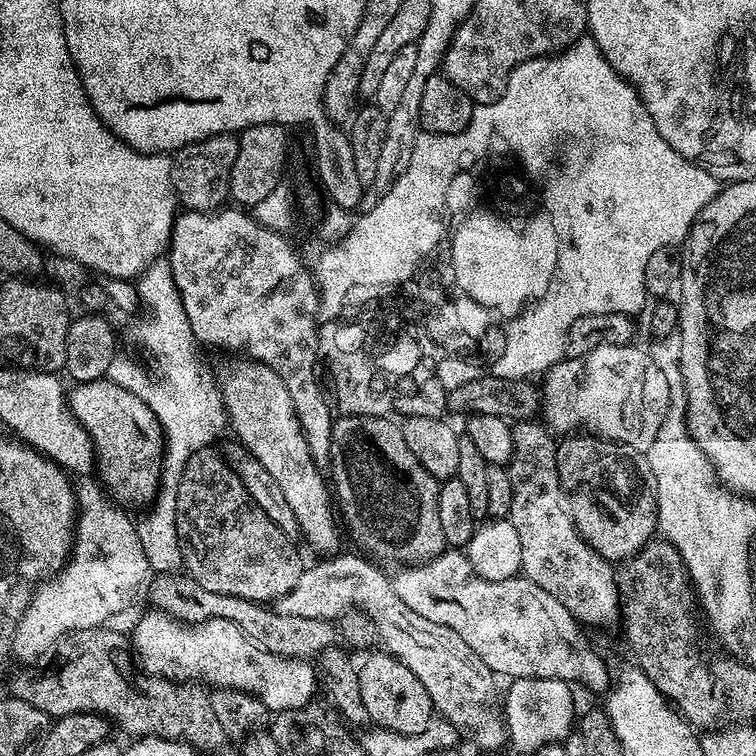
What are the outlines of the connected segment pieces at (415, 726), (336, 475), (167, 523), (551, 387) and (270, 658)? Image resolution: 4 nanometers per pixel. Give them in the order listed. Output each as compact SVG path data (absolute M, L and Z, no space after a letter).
M376 650L363 658L364 665L358 668L362 705L366 706L370 721L377 728L389 728L398 734L418 734L433 723L434 709L426 686L402 661L384 650Z
M341 416L339 418L333 419L332 422L332 441L330 442L330 450L328 451L328 460L330 461L330 465L332 464L332 478L330 476L330 484L331 487L334 489L334 496L335 499L338 501L338 512L339 515L342 517L344 515L344 520L348 523L348 532L350 535L356 539L355 547L359 549L361 553L367 554L373 561L381 562L380 560L385 560L386 563L392 564L397 560L397 565L400 566L411 566L413 564L423 564L425 560L433 560L435 556L440 555L441 552L445 551L446 545L444 543L444 535L442 534L442 521L438 518L438 494L440 493L440 484L436 479L430 475L429 472L424 469L422 466L422 462L418 462L418 458L414 458L414 454L410 454L410 446L406 446L406 438L402 438L402 430L400 429L400 424L394 422L391 424L391 419L385 418L383 416Z
M167 259L155 260L145 272L140 273L135 285L140 294L141 305L145 309L148 307L148 313L136 324L136 340L156 359L156 368L160 371L160 376L151 376L142 365L135 364L132 360L117 358L110 366L107 379L121 384L126 390L130 390L135 396L142 398L142 402L146 402L146 406L150 406L150 410L154 410L160 423L160 429L164 431L164 466L160 477L160 490L156 493L155 500L145 511L149 512L141 520L137 519L135 525L138 542L142 542L142 554L146 554L146 562L152 567L153 573L176 571L179 573L184 566L182 546L176 529L176 495L180 485L180 475L184 473L184 463L190 460L197 450L217 443L215 440L223 434L224 428L226 432L229 427L229 419L227 410L224 408L221 385L217 378L215 380L204 369L204 364L200 361L199 354L196 353L198 341L190 330L190 322L186 318L186 310L180 301L180 293L176 290L176 283Z
M600 344L581 356L569 355L549 368L542 376L543 423L556 434L572 434L577 430L587 430L603 439L614 440L617 444L627 444L636 452L647 453L654 438L658 438L658 426L662 426L662 418L666 414L666 374L658 370L658 366L645 349L643 352L636 347L632 344Z
M163 610L148 612L130 632L130 644L139 667L141 664L149 676L248 692L260 699L272 714L303 710L318 696L316 672L309 661L262 650L226 618L186 624Z

